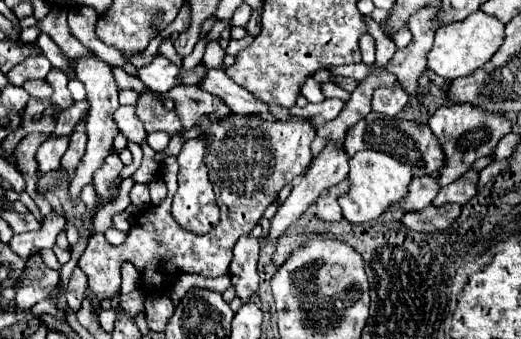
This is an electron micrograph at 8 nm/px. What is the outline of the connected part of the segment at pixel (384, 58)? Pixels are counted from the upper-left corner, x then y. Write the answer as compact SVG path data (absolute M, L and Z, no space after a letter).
M364 16L368 26L368 33L375 38L375 50L377 50L377 62L375 66L385 66L391 56L397 52L397 46L393 40L385 38L385 34L379 28L379 25L370 17Z

